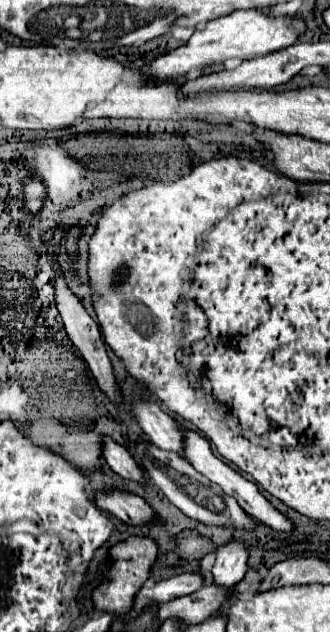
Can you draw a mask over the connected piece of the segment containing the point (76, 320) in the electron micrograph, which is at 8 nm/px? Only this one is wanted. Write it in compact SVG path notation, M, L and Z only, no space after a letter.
M56 265L56 271L58 271L58 281L56 281L56 303L58 303L58 311L60 311L60 315L62 315L66 333L68 333L68 337L70 337L70 341L76 345L76 349L80 351L80 355L84 357L84 361L88 363L88 367L90 367L90 371L94 373L94 377L96 377L100 389L108 395L108 399L118 401L116 381L114 381L114 375L112 375L112 365L110 365L110 359L108 359L108 353L106 353L106 347L104 347L104 341L102 341L98 323L84 311L84 307L80 305L80 301L78 301L78 299L72 295L72 291L66 287L66 283L64 283L64 279L62 279L62 271L60 271L58 265Z

